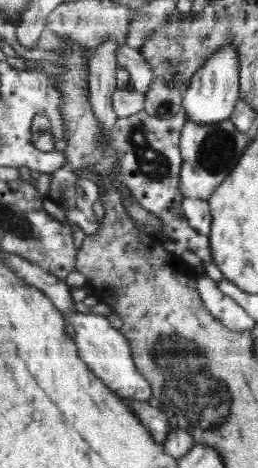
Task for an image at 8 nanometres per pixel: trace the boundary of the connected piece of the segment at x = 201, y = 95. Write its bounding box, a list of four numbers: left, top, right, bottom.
[183,46,239,125]

